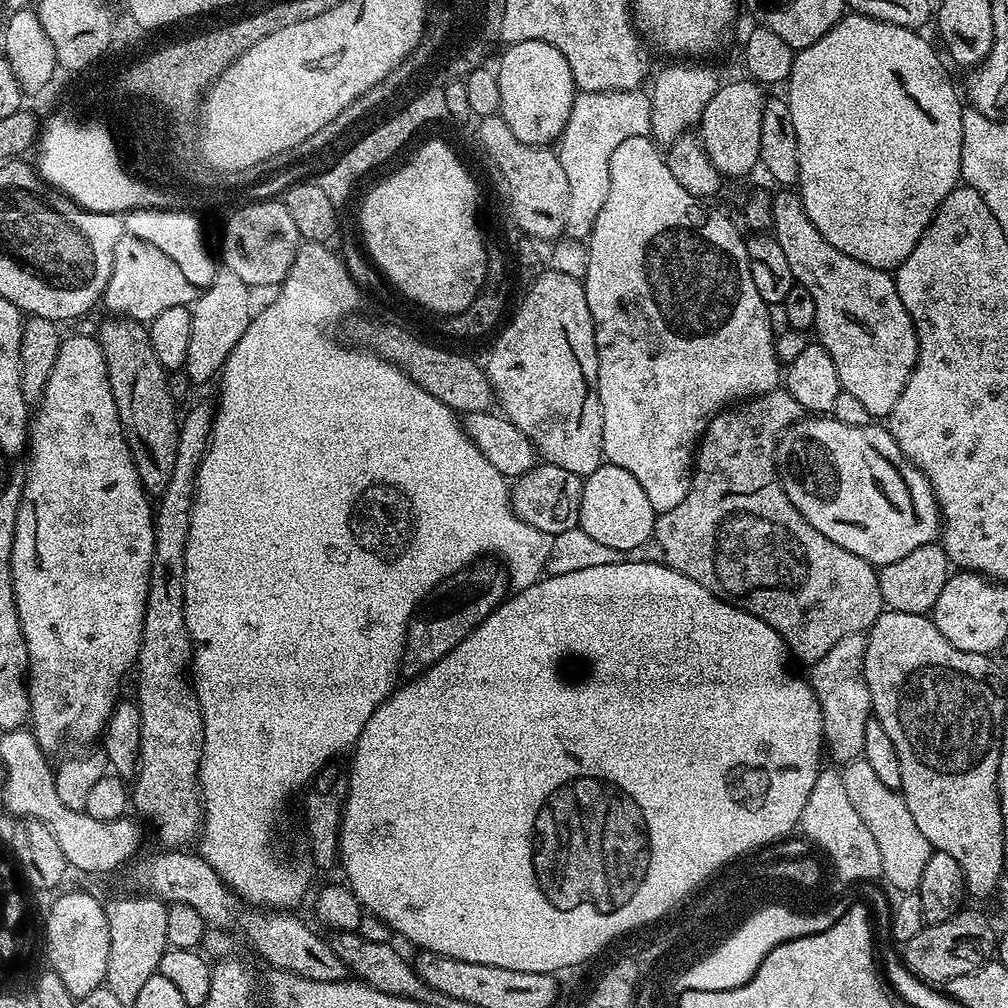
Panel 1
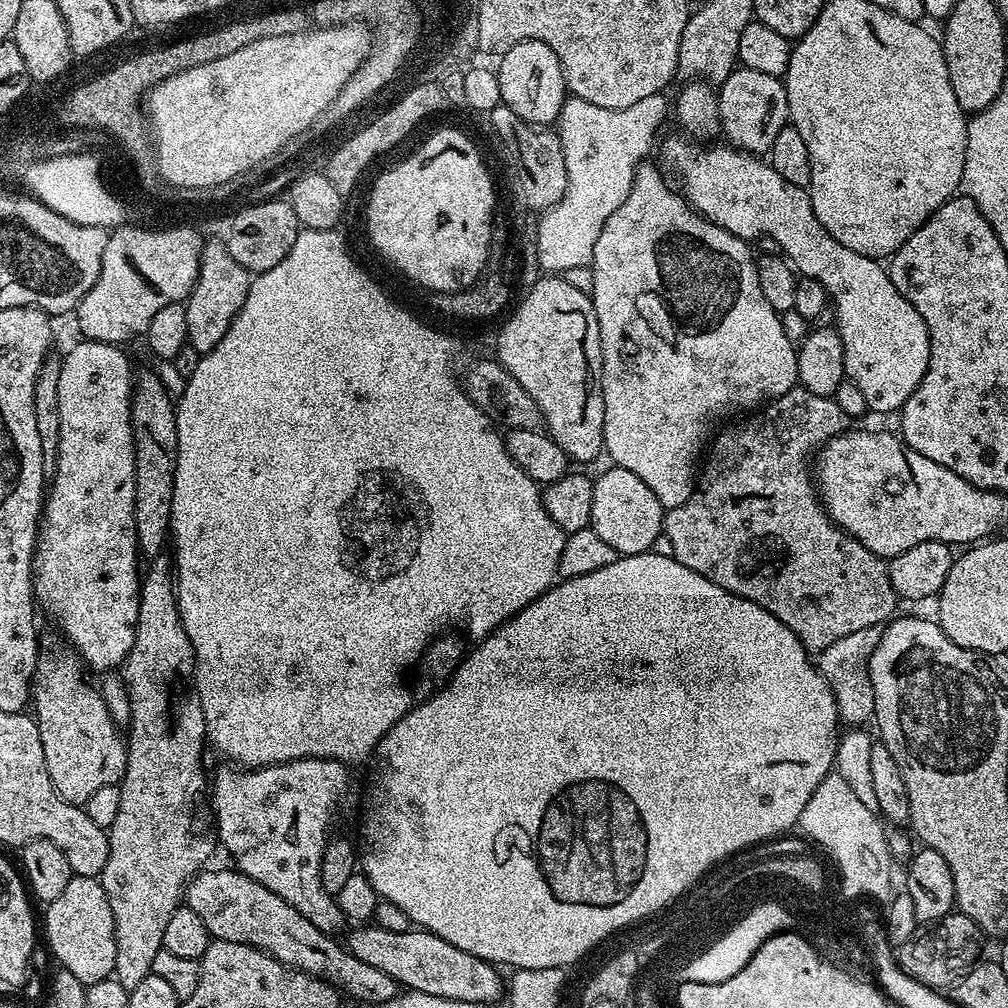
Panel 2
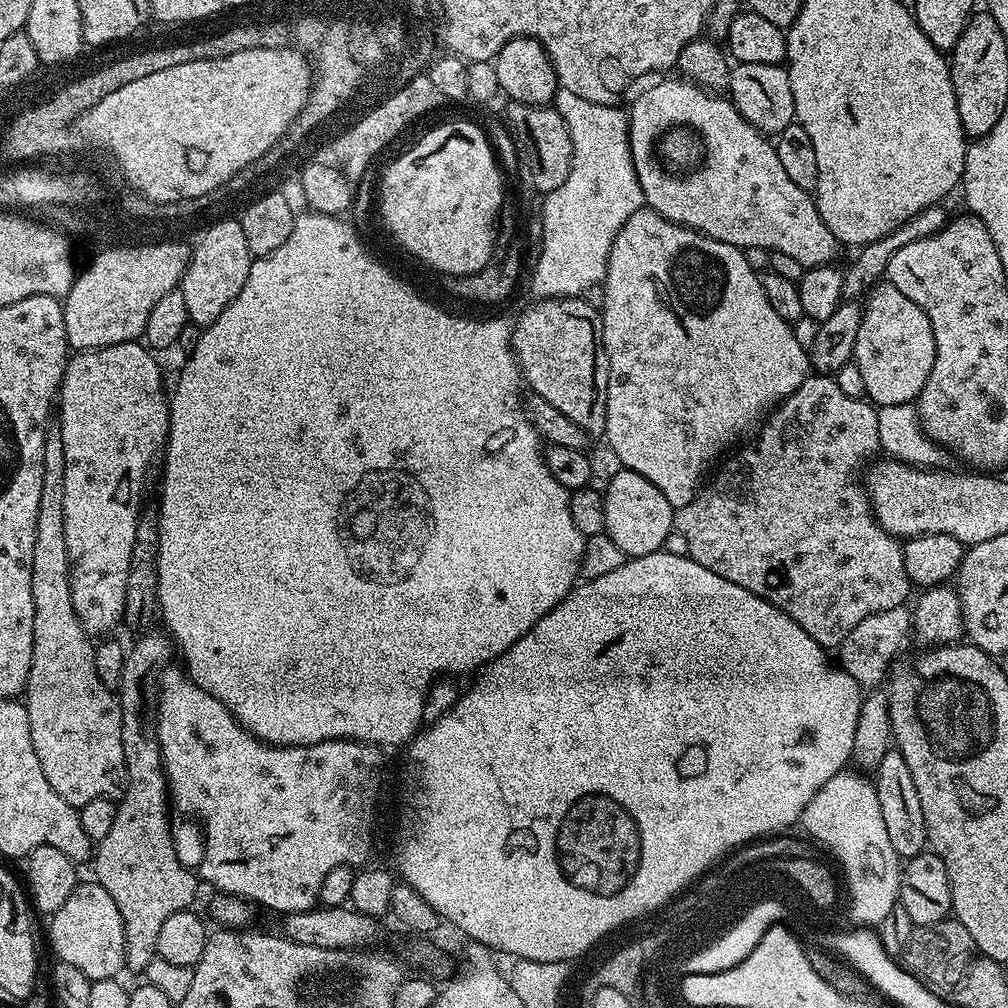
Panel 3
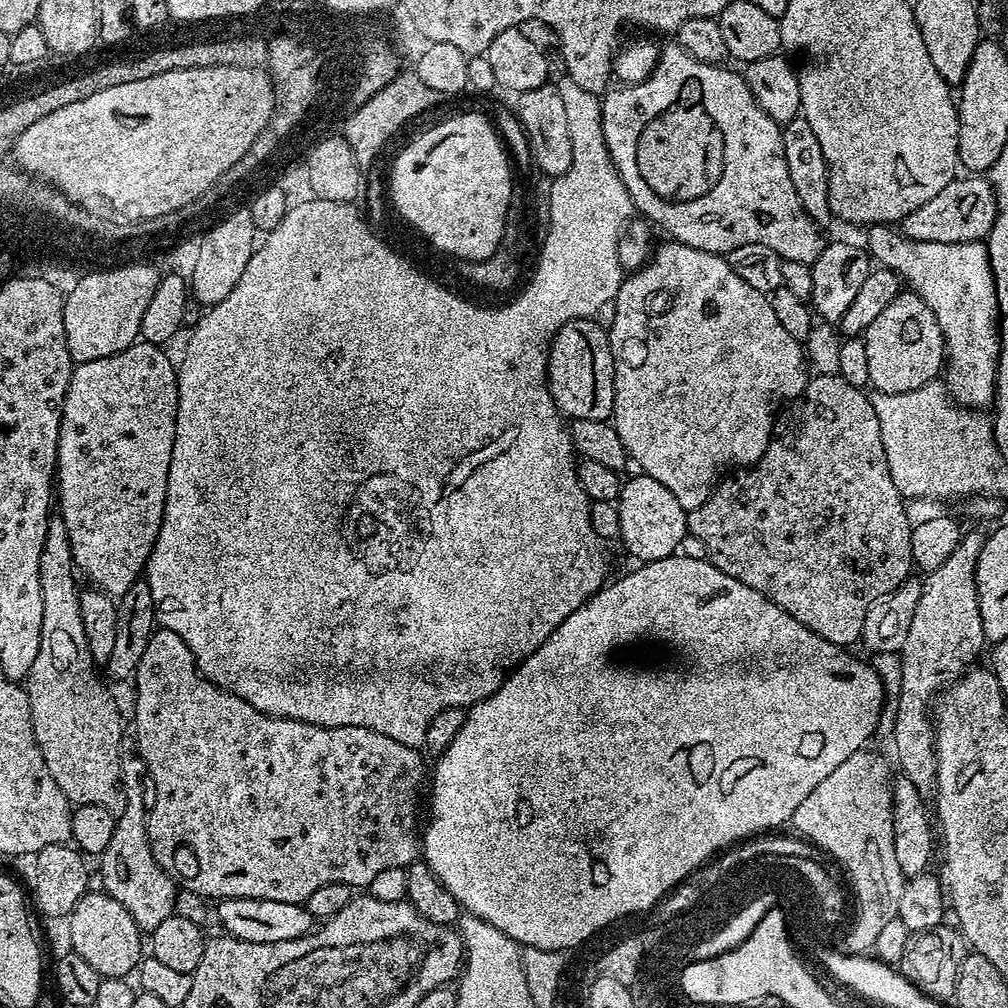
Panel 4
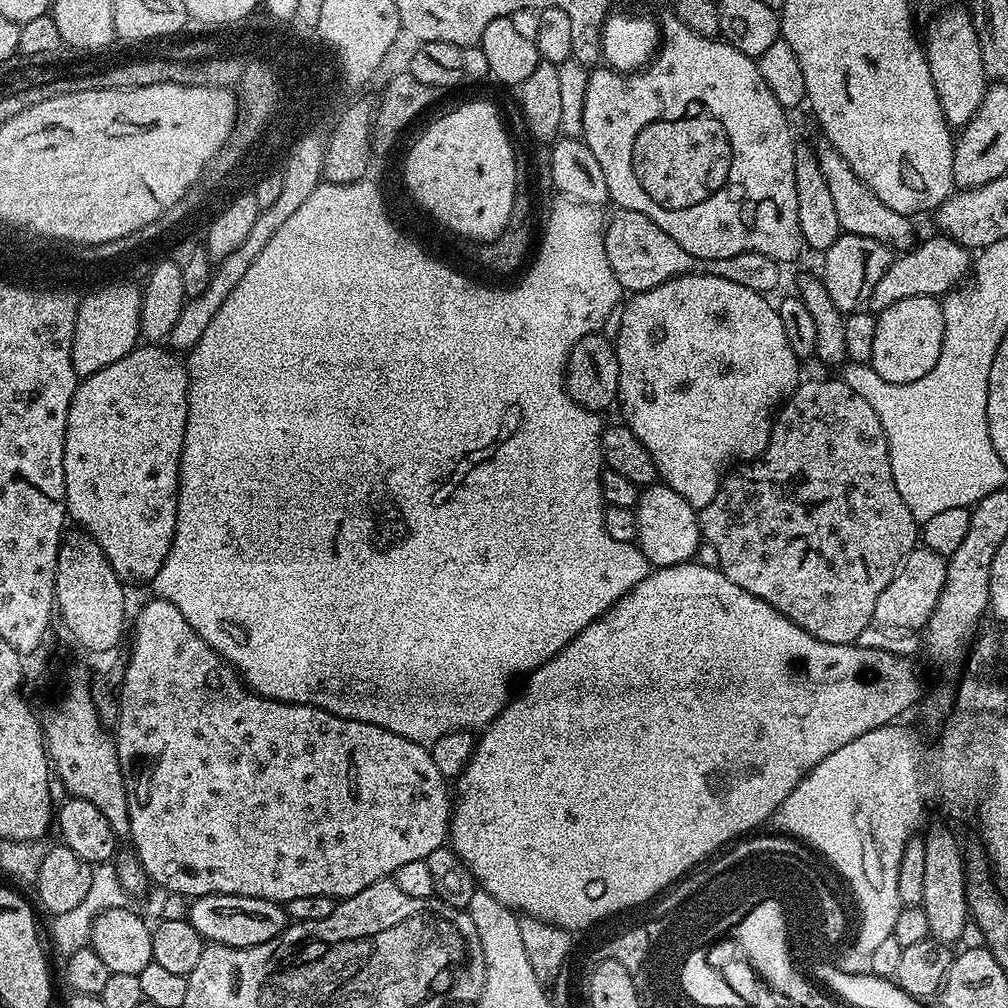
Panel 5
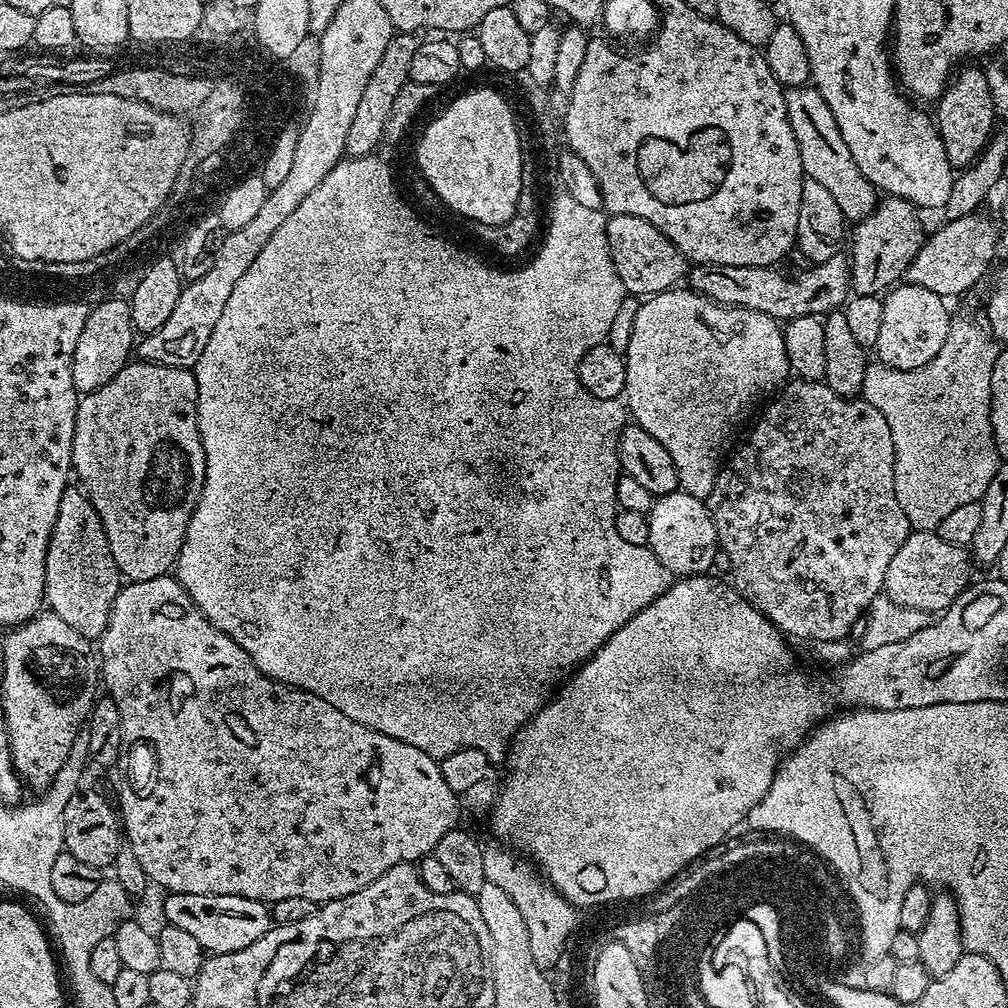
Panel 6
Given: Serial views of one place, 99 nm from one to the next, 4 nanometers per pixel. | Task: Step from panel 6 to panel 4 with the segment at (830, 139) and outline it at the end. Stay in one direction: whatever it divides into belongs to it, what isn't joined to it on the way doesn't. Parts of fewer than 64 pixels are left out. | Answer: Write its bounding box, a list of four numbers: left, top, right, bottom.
[867,224,1002,410]

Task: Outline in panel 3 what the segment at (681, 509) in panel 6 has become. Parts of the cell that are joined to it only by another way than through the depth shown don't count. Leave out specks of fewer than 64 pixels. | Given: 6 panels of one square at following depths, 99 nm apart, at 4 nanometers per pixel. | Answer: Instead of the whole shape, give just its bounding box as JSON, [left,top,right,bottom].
[603,470,674,557]

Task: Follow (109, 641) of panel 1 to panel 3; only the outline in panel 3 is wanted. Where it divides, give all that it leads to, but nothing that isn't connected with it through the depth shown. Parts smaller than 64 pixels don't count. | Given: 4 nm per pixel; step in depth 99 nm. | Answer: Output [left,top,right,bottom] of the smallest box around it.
[58,340,170,634]

